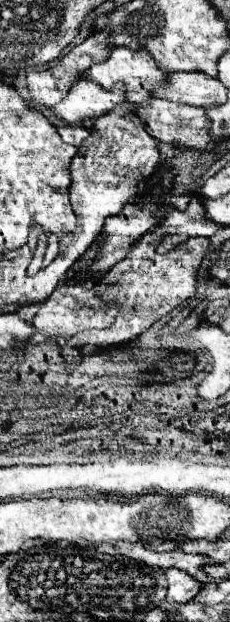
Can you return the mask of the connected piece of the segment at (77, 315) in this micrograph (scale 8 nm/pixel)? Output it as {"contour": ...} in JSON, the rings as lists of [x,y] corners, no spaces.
{"contour":[[[59,283],[57,289],[51,293],[51,297],[39,305],[37,315],[33,317],[33,325],[37,331],[43,331],[45,335],[75,335],[85,329],[105,329],[113,323],[117,309],[109,309],[101,305],[101,301],[95,299],[95,289],[89,285],[65,285]]]}

